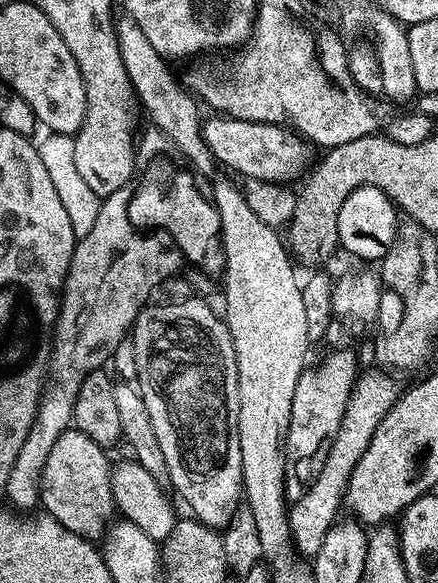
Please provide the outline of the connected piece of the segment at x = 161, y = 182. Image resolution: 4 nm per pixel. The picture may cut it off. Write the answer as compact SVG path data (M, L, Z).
M153 128L147 130L147 134L137 143L136 158L139 163L150 163L138 182L138 191L132 194L133 213L137 217L139 214L148 225L163 230L158 232L173 243L187 263L201 264L204 252L216 245L222 233L218 209L208 197L207 191L205 194L184 171L170 167L171 151L167 149L168 143L164 135Z

